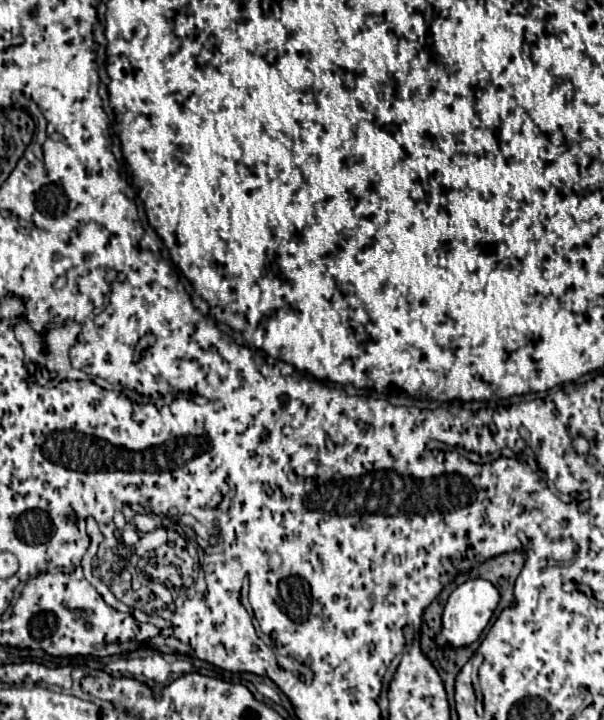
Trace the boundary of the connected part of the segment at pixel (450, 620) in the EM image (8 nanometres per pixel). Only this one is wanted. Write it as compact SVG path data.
M472 579L462 585L458 585L452 595L448 597L448 603L442 613L442 627L440 627L440 647L468 647L470 643L478 641L482 631L488 627L496 607L500 601L498 589L484 579Z

